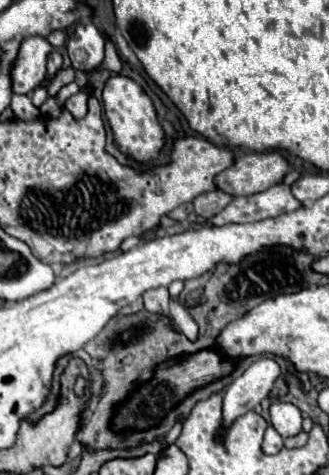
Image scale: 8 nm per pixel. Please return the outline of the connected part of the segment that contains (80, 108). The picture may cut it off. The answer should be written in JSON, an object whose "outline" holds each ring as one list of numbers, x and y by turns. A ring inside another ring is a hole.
{"outline":[[80,90,78,94,74,94,74,96,70,96,70,98,66,100,64,109,68,110,76,120,84,118,84,116,86,116,86,110,88,110,88,108,86,108,86,100,88,100,88,92]]}

